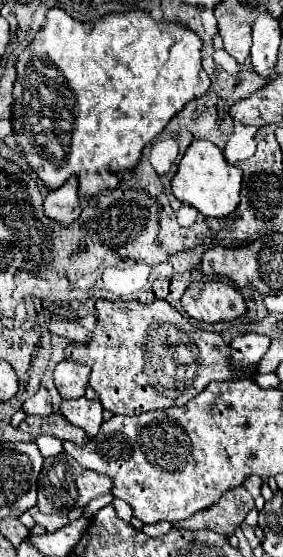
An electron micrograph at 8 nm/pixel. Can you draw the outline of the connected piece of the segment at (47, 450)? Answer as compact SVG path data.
M43 435L35 443L37 443L37 447L39 447L39 451L41 451L43 457L53 457L53 455L63 453L63 443L59 439L55 439L55 437Z

